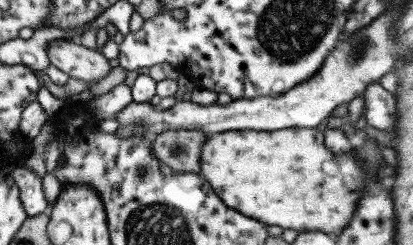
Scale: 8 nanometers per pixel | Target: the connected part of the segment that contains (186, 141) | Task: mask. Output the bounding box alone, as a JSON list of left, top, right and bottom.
[152,129,209,173]

